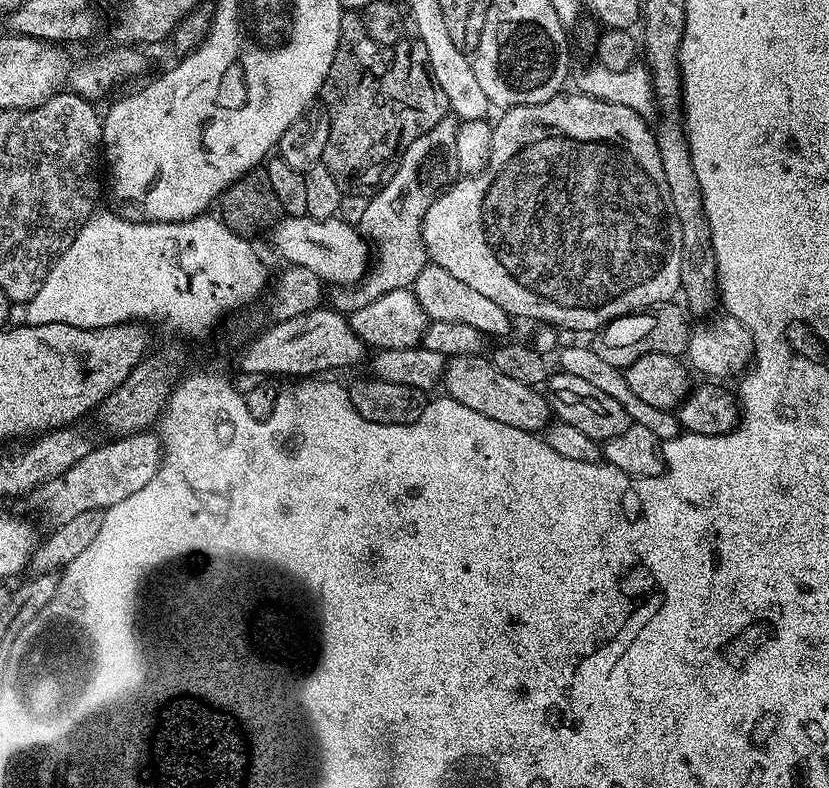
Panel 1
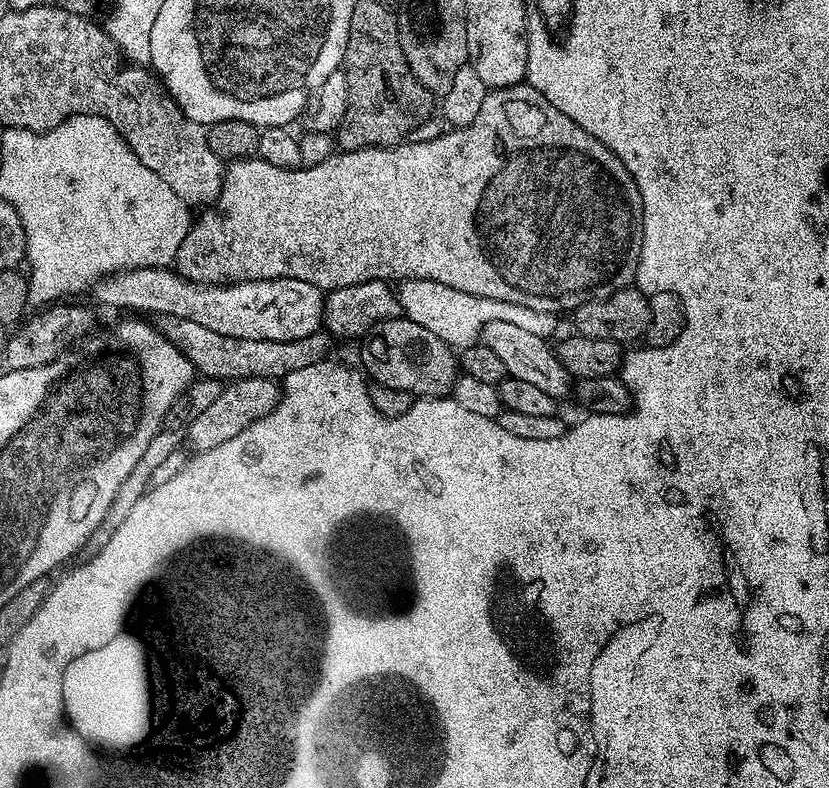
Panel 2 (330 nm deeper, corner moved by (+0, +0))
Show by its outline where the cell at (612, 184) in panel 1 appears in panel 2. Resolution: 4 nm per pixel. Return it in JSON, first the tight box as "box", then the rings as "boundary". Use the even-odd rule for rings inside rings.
{"box":[174,82,640,314],"boundary":[[[525,82],[515,84],[514,86],[506,86],[505,88],[491,89],[488,97],[482,102],[482,110],[478,110],[478,114],[475,116],[472,124],[468,124],[464,128],[452,128],[447,131],[442,133],[441,136],[432,136],[429,140],[413,139],[411,142],[401,142],[390,148],[363,148],[353,152],[341,151],[337,155],[326,158],[326,162],[318,162],[318,166],[310,166],[309,168],[303,166],[298,168],[270,166],[270,162],[259,158],[231,161],[227,165],[224,181],[222,182],[222,190],[218,194],[218,198],[207,210],[201,211],[204,212],[201,216],[197,215],[193,219],[186,238],[182,238],[182,246],[178,246],[178,254],[174,261],[175,271],[179,272],[187,280],[199,280],[201,284],[235,284],[237,280],[298,278],[302,282],[310,282],[314,286],[318,286],[321,290],[354,286],[358,282],[370,282],[371,280],[387,280],[389,282],[429,280],[430,282],[442,282],[442,286],[450,286],[454,290],[462,290],[462,294],[474,294],[482,298],[514,302],[518,306],[530,306],[530,310],[542,310],[543,312],[553,314],[561,314],[560,312],[571,314],[576,311],[579,304],[584,304],[587,300],[593,299],[593,297],[597,300],[605,300],[612,292],[627,288],[633,283],[636,267],[640,261],[640,195],[638,194],[638,186],[634,182],[632,175],[626,170],[626,166],[622,166],[619,158],[605,144],[598,142],[598,138],[586,134],[586,130],[582,130],[582,126],[578,126],[578,122],[566,118],[566,114],[562,114],[554,106],[550,106],[550,102],[546,102],[544,95],[535,86]]]}

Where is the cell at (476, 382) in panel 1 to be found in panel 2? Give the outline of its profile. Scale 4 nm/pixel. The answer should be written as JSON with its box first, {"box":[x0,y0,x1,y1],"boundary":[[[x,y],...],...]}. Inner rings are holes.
{"box":[359,318,458,398],"boundary":[[[407,318],[379,320],[359,344],[363,371],[382,386],[406,390],[413,398],[444,398],[455,385],[458,356],[453,345],[438,338],[438,334],[430,334],[430,330],[426,330],[426,326],[418,326],[418,322]]]}

